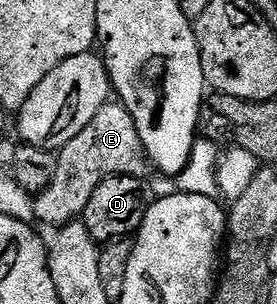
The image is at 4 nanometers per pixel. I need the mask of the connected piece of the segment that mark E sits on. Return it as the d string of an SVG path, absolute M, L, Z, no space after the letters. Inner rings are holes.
M108 102L95 115L93 122L77 134L61 149L57 155L57 174L53 174L53 182L34 197L35 220L43 224L62 226L78 221L82 217L85 206L89 206L89 198L101 182L110 176L146 177L149 161L147 151L143 149L141 134L137 134L137 126L129 114L129 110L118 102Z

